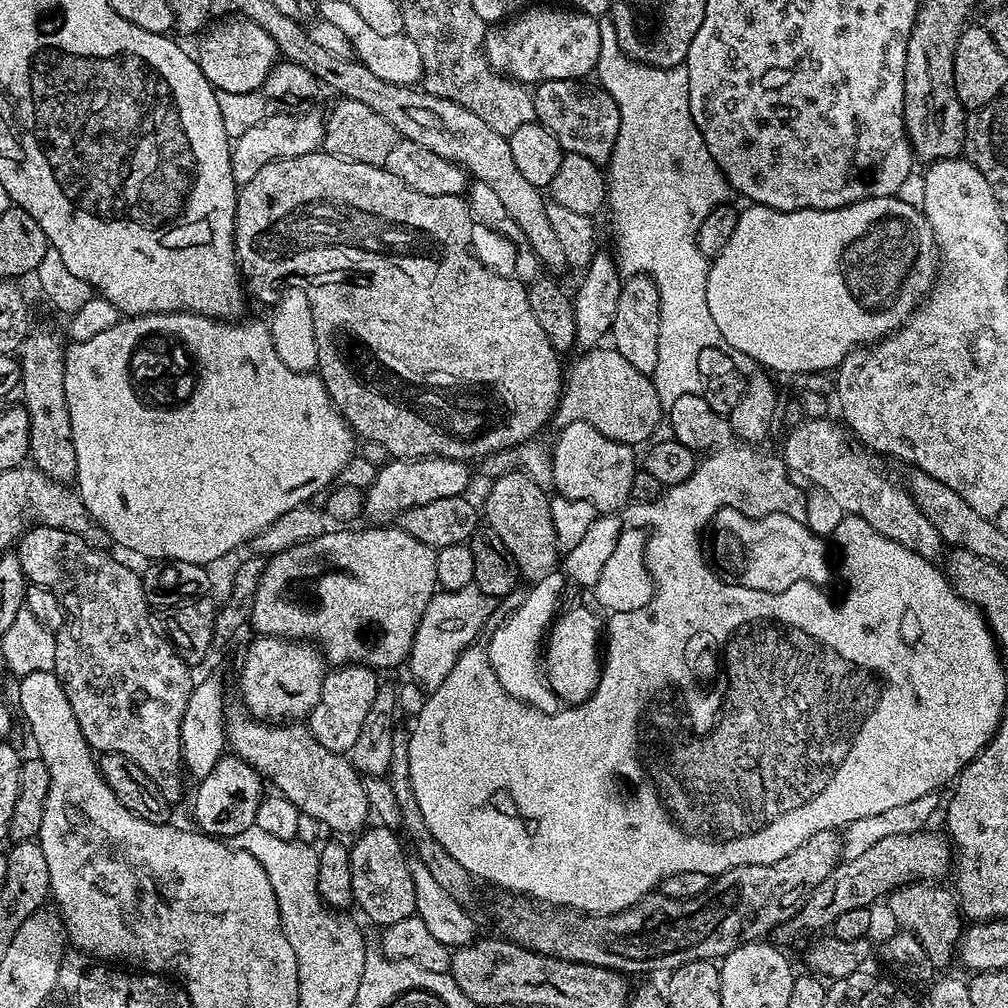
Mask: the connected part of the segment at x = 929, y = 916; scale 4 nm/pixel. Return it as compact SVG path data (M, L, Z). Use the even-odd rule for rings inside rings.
M916 881L912 884L905 884L903 887L889 893L886 903L888 903L893 918L904 927L901 929L915 936L922 944L925 959L928 962L931 962L934 966L944 966L949 962L951 954L953 957L959 945L964 929L964 920L959 909L959 903L951 889L946 890L942 887L942 884L933 881Z

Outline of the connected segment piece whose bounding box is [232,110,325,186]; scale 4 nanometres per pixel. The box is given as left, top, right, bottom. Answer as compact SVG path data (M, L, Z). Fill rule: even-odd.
M315 110L301 112L299 114L279 114L280 116L265 115L258 126L250 126L246 134L235 137L232 144L232 176L237 185L243 186L266 166L275 160L294 158L302 154L310 154L317 151L324 143L324 121Z

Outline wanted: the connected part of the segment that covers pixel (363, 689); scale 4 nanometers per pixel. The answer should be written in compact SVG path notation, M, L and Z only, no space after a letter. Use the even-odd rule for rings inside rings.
M362 664L336 666L325 675L322 682L322 694L314 710L306 717L306 727L326 746L326 750L341 754L351 753L354 741L362 730L362 722L376 697L378 687L377 673Z

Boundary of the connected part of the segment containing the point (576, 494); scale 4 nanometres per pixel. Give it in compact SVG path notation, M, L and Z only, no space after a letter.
M571 422L570 425L558 432L552 447L553 485L555 491L566 499L580 499L590 502L600 514L616 514L632 500L631 484L638 469L638 456L634 453L633 445L612 441L604 434L586 422Z

